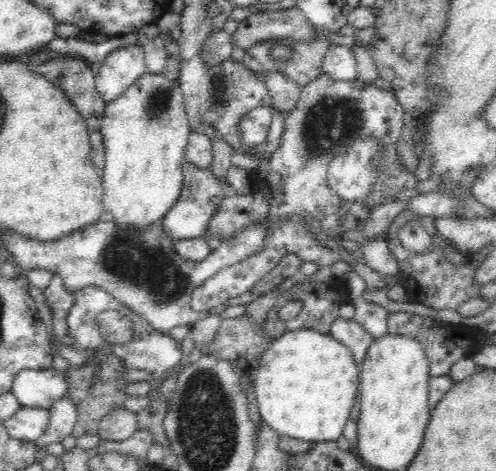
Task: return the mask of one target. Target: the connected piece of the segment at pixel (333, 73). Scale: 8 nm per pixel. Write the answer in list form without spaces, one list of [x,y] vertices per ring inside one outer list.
[[[332,44],[323,58],[321,70],[336,80],[357,80],[357,60],[352,48],[345,45]]]

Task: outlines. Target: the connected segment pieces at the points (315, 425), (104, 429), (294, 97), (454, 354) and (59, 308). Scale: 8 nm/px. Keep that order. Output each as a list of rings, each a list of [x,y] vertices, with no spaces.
[[[313,329],[286,331],[276,337],[270,347],[261,354],[253,372],[254,393],[257,396],[260,417],[279,435],[291,436],[315,443],[336,441],[343,434],[346,422],[358,394],[358,370],[350,350],[335,340],[330,333],[320,333]]]
[[[121,407],[102,418],[97,434],[104,440],[122,441],[138,429],[137,414]]]
[[[273,71],[262,76],[272,97],[272,108],[284,113],[296,108],[301,86],[283,73]]]
[[[390,313],[387,319],[388,334],[410,336],[423,345],[426,357],[430,363],[430,376],[448,375],[454,362],[468,357],[478,347],[479,331],[472,331],[462,324],[453,326],[437,319],[422,316],[409,316],[404,313]]]
[[[53,274],[53,278],[44,290],[44,296],[48,307],[52,311],[54,333],[56,337],[63,340],[68,338],[68,326],[66,320],[69,311],[73,308],[75,297],[72,292],[66,290],[63,279],[58,274]]]

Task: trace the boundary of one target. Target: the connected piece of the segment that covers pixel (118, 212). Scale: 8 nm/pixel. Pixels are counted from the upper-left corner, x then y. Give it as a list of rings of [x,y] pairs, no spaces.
[[[146,72],[142,74],[138,80],[134,81],[118,98],[112,100],[105,105],[104,116],[102,116],[102,124],[100,124],[100,132],[103,136],[103,145],[105,150],[104,170],[101,180],[104,189],[103,205],[106,211],[111,212],[114,223],[120,227],[134,227],[142,229],[149,227],[149,224],[161,222],[161,218],[170,210],[170,207],[178,200],[181,193],[183,183],[183,163],[185,160],[185,152],[188,144],[188,136],[191,132],[189,120],[185,111],[185,98],[181,91],[177,80],[169,80],[164,74],[152,74]]]

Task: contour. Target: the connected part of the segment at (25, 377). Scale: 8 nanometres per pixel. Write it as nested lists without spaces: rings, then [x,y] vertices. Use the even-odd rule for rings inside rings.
[[[53,366],[45,369],[24,369],[14,377],[11,391],[21,407],[48,411],[55,401],[67,396],[65,372]]]

